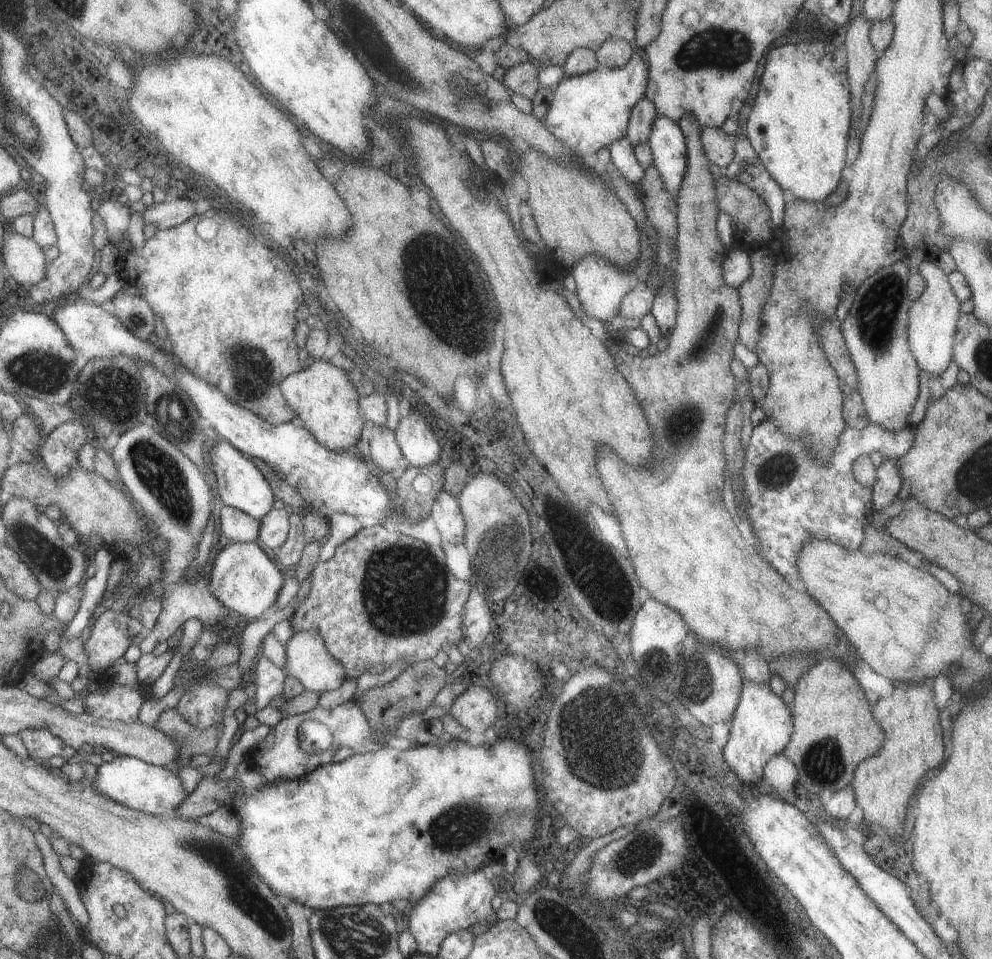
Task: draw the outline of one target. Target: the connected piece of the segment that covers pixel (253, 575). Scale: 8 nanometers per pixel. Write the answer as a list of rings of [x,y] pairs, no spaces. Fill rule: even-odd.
[[[232,542],[216,556],[209,571],[210,589],[224,605],[246,618],[259,619],[273,610],[281,586],[281,574],[257,542]]]

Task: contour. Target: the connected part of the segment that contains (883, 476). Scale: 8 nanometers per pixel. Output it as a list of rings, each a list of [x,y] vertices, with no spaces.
[[[885,459],[876,468],[876,480],[872,484],[873,510],[881,510],[889,506],[896,498],[901,488],[901,477],[898,473],[895,459]]]

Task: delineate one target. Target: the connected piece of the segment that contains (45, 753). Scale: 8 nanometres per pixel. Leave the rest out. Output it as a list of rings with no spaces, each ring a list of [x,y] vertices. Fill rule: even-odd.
[[[27,729],[20,734],[28,746],[30,756],[47,763],[49,758],[60,756],[66,762],[75,761],[78,750],[69,746],[62,738],[45,729]]]

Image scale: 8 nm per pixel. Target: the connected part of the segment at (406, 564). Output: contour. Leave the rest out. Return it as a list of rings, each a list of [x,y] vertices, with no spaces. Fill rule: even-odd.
[[[385,523],[361,527],[357,534],[334,548],[331,558],[315,563],[309,580],[308,594],[287,620],[293,633],[313,629],[320,644],[341,664],[346,678],[357,679],[377,664],[385,670],[398,659],[406,660],[410,666],[433,659],[437,651],[464,640],[461,619],[469,582],[453,577],[445,566],[441,547],[412,539]]]

